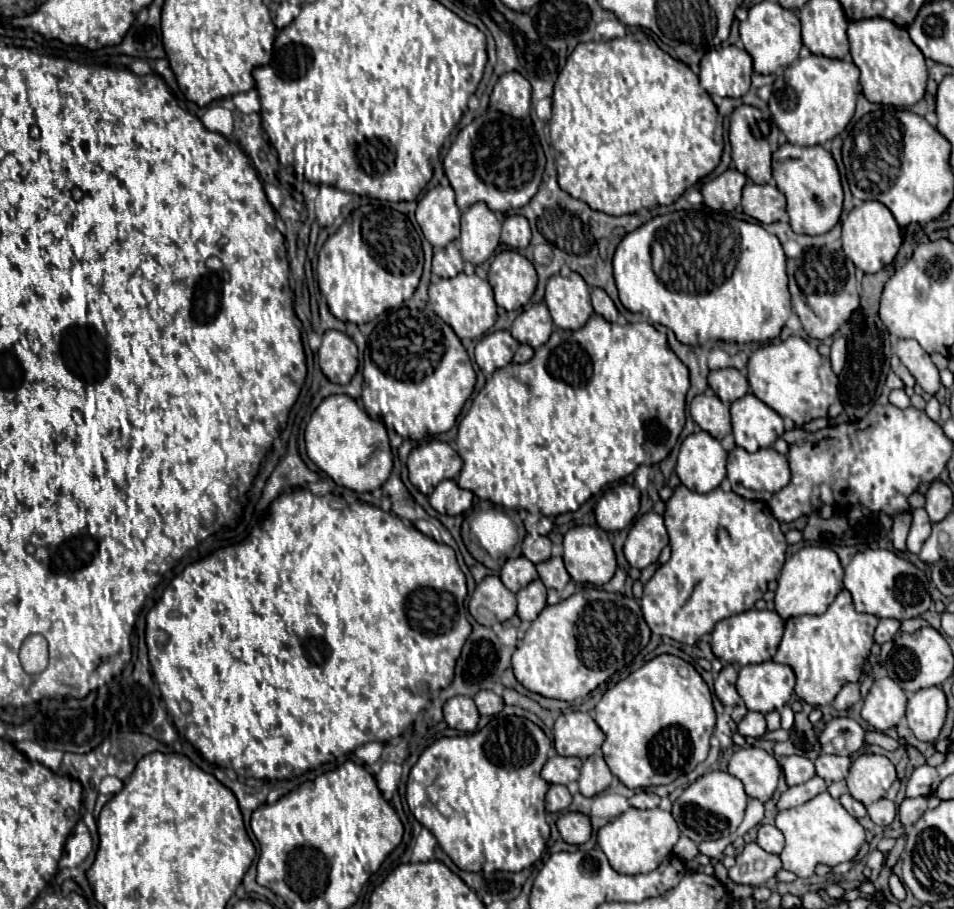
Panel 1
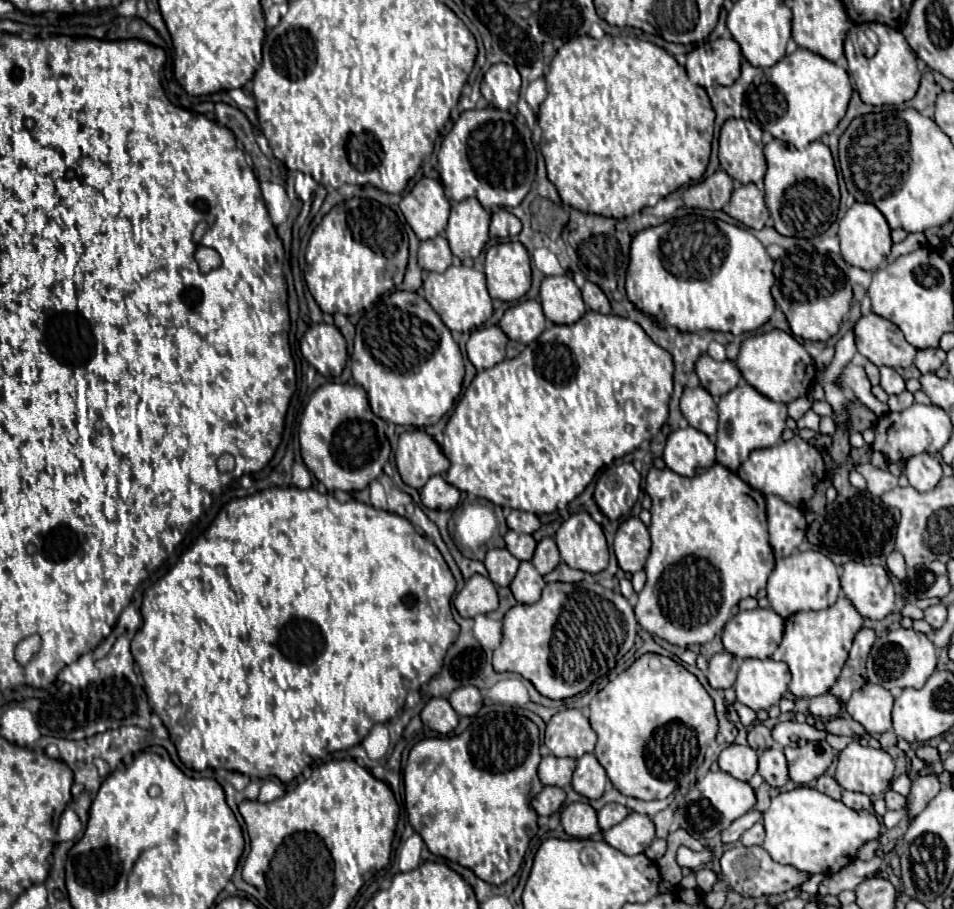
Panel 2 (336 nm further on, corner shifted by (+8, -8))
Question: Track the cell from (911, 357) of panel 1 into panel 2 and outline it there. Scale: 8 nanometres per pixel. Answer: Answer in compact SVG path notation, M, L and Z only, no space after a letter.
M873 312L857 320L855 338L859 352L875 366L909 368L917 354L917 350L905 340L893 322Z

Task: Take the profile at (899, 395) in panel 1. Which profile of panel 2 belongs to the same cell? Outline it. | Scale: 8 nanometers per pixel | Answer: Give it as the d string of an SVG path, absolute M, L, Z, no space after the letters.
M849 364L841 376L841 388L843 390L851 390L853 396L857 396L871 412L875 412L877 416L885 416L889 412L887 404L879 402L875 398L875 394L871 392L871 384L865 376L865 370L861 366L855 366L855 364Z

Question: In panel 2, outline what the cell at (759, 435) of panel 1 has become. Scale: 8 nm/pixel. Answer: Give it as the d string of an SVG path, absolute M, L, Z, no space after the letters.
M741 382L731 392L723 394L719 400L719 430L717 430L717 462L731 468L733 472L747 460L749 452L759 448L771 448L781 442L781 432L785 430L787 406L767 400L747 382Z

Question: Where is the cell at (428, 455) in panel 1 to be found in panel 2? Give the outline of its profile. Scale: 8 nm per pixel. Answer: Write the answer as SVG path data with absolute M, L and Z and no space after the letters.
M421 430L403 432L399 436L395 464L401 480L417 490L421 490L431 476L445 474L451 466L441 452L441 446L427 432Z

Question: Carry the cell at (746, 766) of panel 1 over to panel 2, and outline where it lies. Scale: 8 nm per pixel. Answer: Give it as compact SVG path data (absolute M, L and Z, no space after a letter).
M731 744L719 754L719 768L737 780L749 782L757 772L757 752L751 746Z

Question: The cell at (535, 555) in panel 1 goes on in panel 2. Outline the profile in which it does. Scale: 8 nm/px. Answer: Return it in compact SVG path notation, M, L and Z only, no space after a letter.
M509 530L505 534L505 544L507 550L517 558L517 560L531 560L533 552L535 552L535 540L531 534L523 534L523 532L513 532Z

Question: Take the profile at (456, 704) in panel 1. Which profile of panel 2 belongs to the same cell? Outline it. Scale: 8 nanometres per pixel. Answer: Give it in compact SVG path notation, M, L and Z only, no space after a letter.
M431 698L421 712L421 720L425 726L439 734L451 734L459 724L457 712L445 698Z

